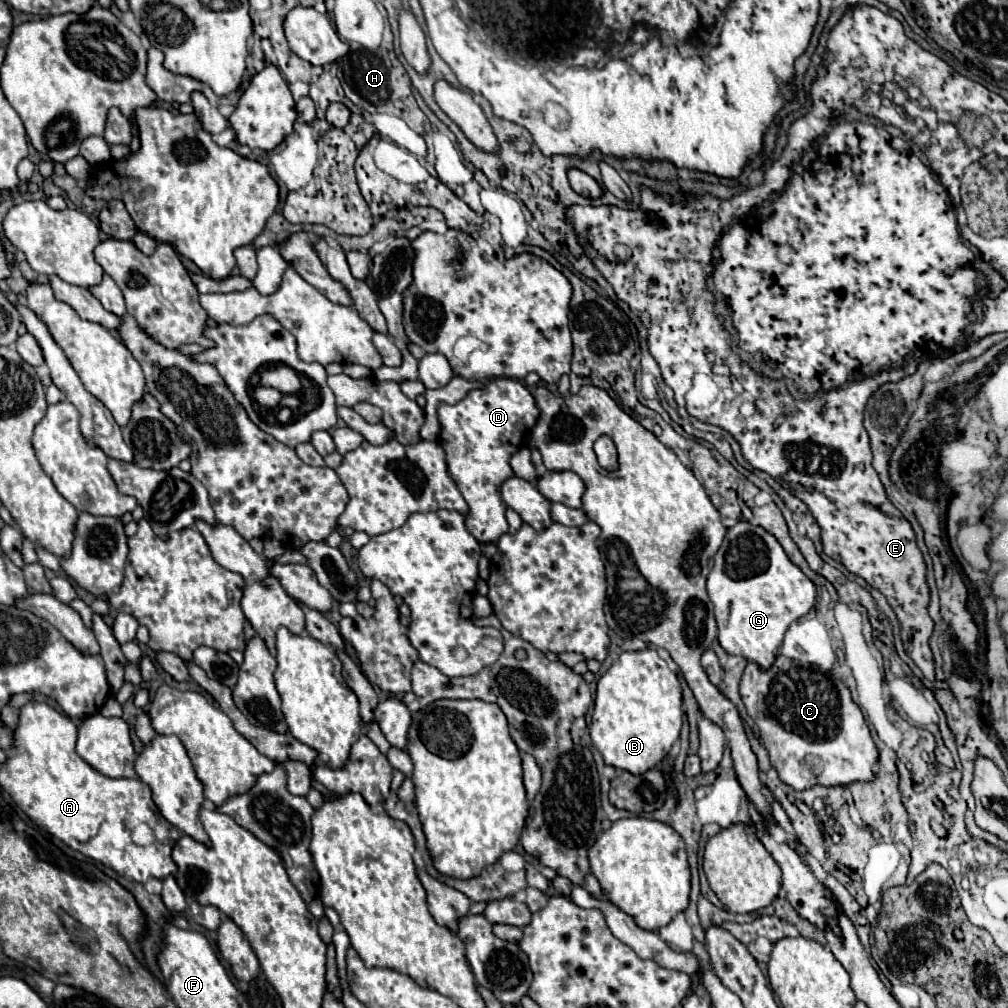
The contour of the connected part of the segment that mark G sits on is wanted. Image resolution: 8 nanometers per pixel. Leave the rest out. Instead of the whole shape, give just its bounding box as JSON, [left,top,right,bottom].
[708,522,816,670]

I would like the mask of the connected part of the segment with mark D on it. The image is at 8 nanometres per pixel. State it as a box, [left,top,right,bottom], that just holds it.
[436,378,540,544]

